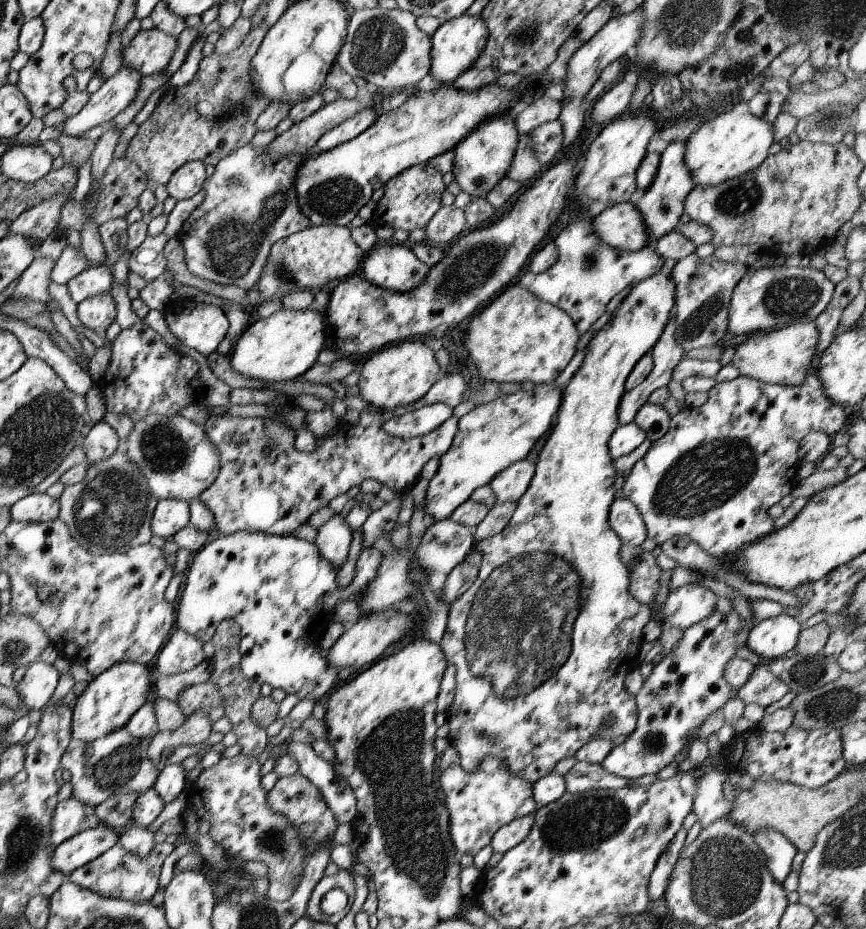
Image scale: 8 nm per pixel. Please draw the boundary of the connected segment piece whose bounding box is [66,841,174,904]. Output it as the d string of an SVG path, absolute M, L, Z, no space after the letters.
M164 841L154 843L151 852L145 858L139 858L139 856L129 854L126 850L123 850L121 845L115 843L107 852L103 852L101 856L94 858L91 862L85 864L85 866L73 870L66 880L95 894L99 894L99 896L119 898L119 900L133 902L133 904L149 902L158 889L157 880L161 863L163 860L166 861L167 855L173 849L172 843L167 844Z

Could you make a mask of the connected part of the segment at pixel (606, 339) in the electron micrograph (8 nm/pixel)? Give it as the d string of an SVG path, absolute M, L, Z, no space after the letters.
M661 271L651 274L649 278L637 282L631 287L629 294L621 300L621 304L615 308L611 318L595 332L584 351L581 366L572 374L571 380L561 389L561 400L559 408L555 414L555 424L551 426L551 432L545 440L539 454L537 463L534 464L534 473L527 485L527 490L523 496L516 500L513 514L501 532L497 532L489 538L483 538L477 542L475 550L481 554L481 564L473 584L448 606L447 622L441 640L438 642L439 648L445 657L446 662L453 664L455 668L455 688L452 698L452 705L446 710L446 722L449 727L447 734L448 742L458 754L461 768L467 772L477 770L479 762L485 756L501 756L507 770L525 780L533 783L542 776L549 774L561 758L574 756L575 751L587 744L589 740L596 738L613 739L617 736L627 736L635 728L635 701L634 696L625 691L625 674L631 670L639 668L640 662L637 661L637 652L641 638L641 628L651 618L651 610L644 604L639 604L629 594L629 570L623 566L619 560L619 548L622 547L620 538L609 528L608 512L611 502L615 499L614 468L611 465L611 458L608 452L607 441L613 430L618 427L617 406L620 405L621 395L624 393L624 382L633 365L643 356L650 352L655 346L661 332L665 330L665 324L669 322L674 308L674 282L669 274Z

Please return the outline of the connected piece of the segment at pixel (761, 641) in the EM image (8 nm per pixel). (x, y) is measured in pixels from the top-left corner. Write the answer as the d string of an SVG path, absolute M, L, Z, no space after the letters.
M784 613L760 620L749 628L744 646L762 660L779 658L797 644L799 622L798 618Z

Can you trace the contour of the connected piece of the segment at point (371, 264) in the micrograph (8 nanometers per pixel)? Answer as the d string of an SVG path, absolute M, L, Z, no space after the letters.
M407 243L377 244L364 255L360 275L373 286L391 292L409 292L417 288L429 272L429 267L415 258Z

